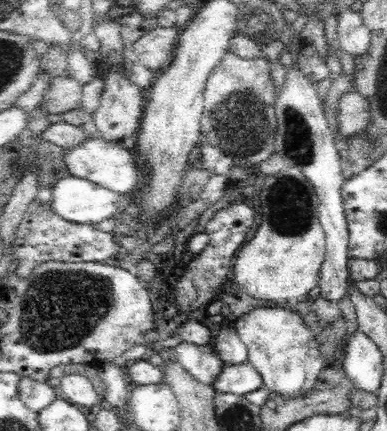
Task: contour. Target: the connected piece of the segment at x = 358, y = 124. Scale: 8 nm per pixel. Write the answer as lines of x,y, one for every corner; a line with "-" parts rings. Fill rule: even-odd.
349,91
339,97
337,122
339,130
337,136
349,139
360,133
371,123
371,104
367,98
361,98
355,91

